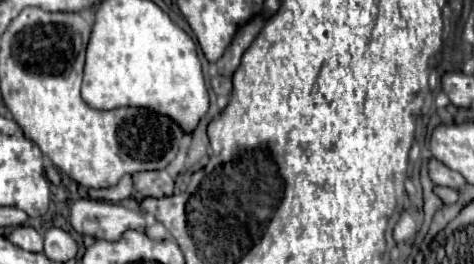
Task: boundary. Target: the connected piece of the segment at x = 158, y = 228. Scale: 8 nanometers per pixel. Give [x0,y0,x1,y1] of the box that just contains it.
[145,221,167,241]

